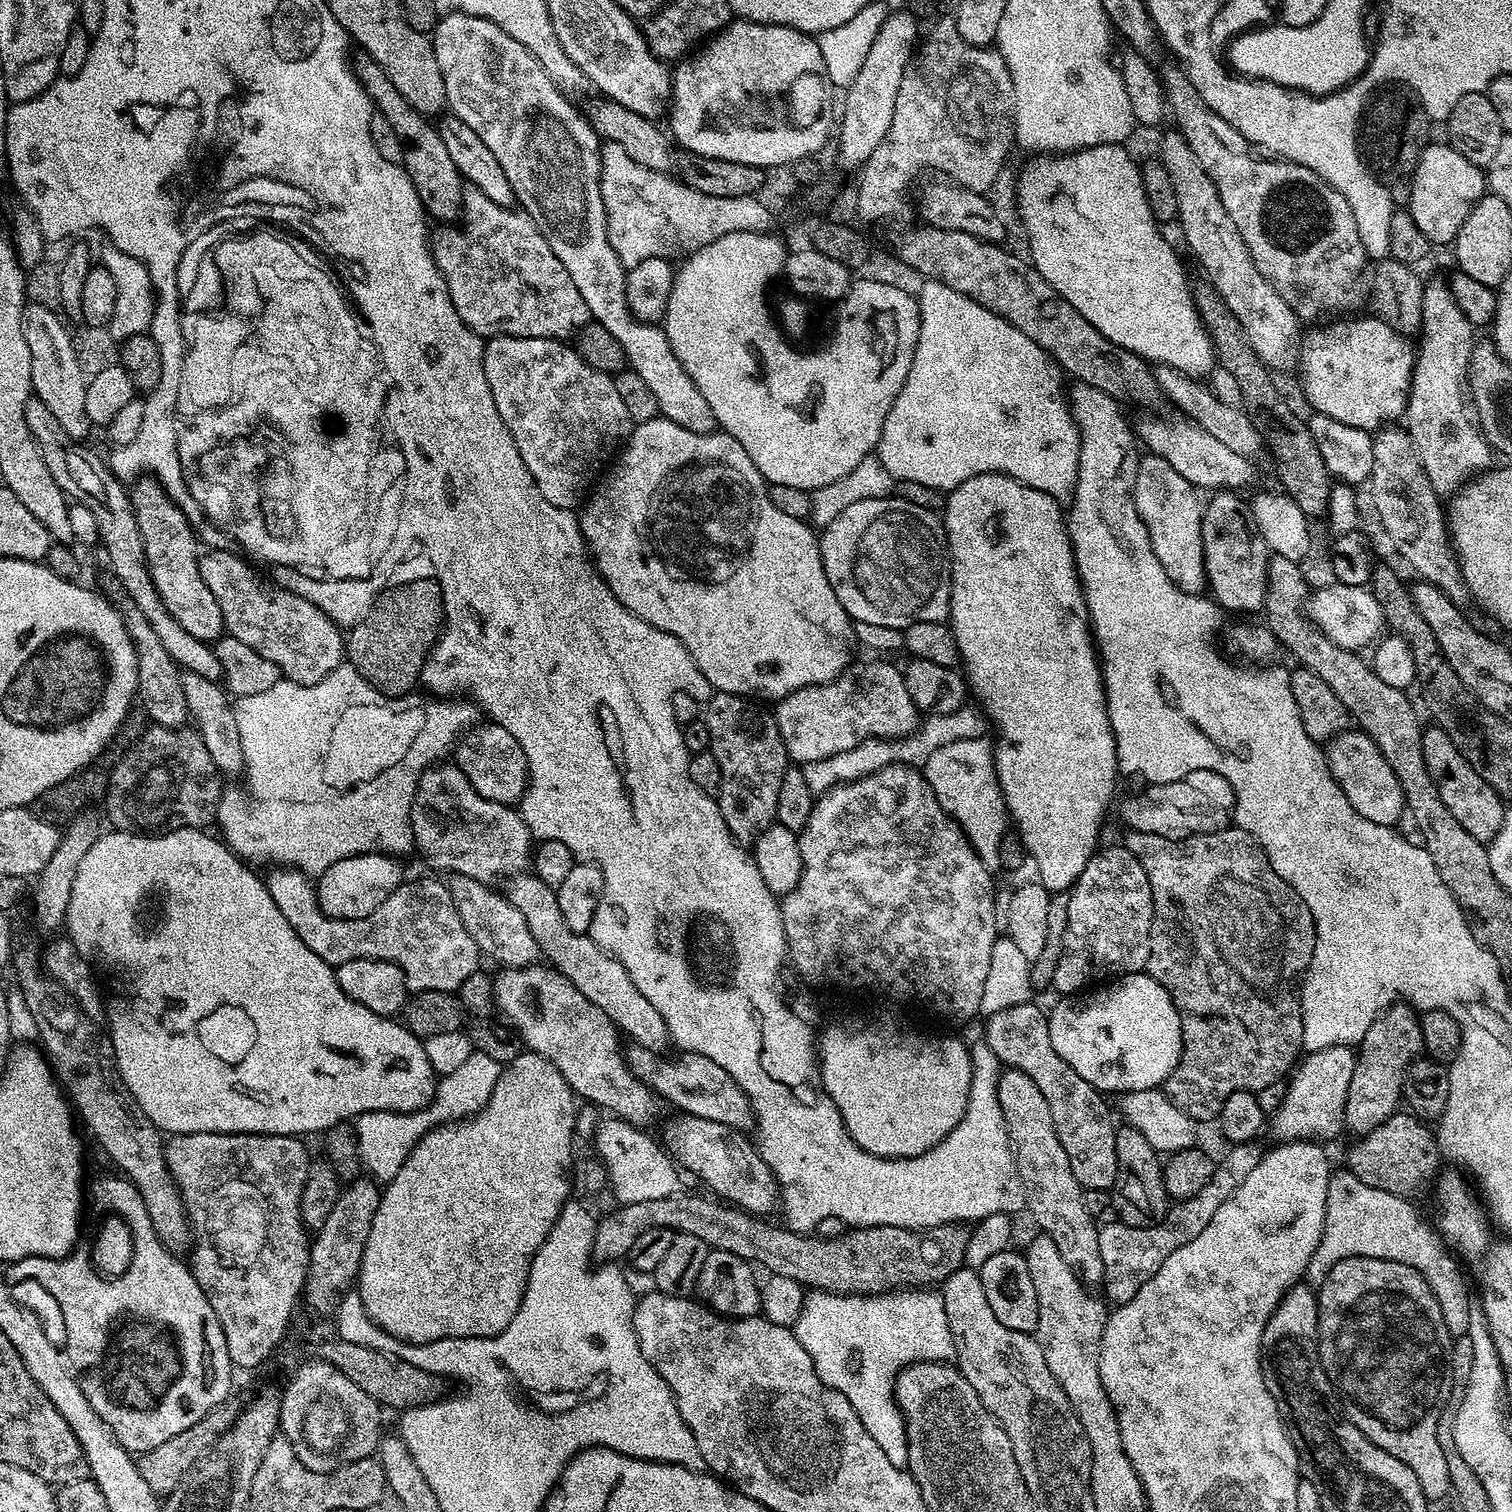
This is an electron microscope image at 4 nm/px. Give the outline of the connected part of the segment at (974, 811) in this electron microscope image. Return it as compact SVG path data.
M970 738L966 742L950 742L942 750L934 750L930 758L922 765L925 780L930 790L944 807L944 811L956 821L978 858L990 870L1000 868L998 846L1009 831L1010 817L1004 805L1004 791L996 777L994 744L988 738Z

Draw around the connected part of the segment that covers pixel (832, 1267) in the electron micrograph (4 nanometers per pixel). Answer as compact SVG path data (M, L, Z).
M677 1194L654 1198L650 1202L616 1206L609 1216L601 1215L596 1221L596 1233L591 1240L593 1257L600 1262L623 1261L638 1234L651 1228L671 1228L673 1233L685 1232L694 1234L694 1238L702 1238L709 1249L726 1250L743 1260L757 1265L760 1263L762 1267L769 1268L767 1271L771 1275L794 1278L794 1282L803 1284L805 1289L847 1294L852 1298L940 1286L946 1278L950 1278L950 1274L954 1274L954 1270L965 1267L964 1251L969 1229L964 1224L917 1229L874 1226L821 1238L816 1234L793 1232L787 1226L775 1228L767 1224L767 1219L704 1196Z

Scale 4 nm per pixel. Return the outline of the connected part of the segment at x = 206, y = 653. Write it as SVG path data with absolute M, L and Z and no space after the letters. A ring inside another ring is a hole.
M30 399L26 402L26 426L30 426L30 434L42 454L42 462L46 462L46 470L50 470L50 478L58 482L69 501L86 506L90 514L94 514L94 522L100 531L99 547L108 555L108 564L116 575L116 582L123 588L127 599L130 599L142 610L146 622L150 622L150 630L158 634L166 654L170 654L173 662L180 665L184 672L193 672L202 678L216 682L222 677L222 666L218 666L215 651L205 641L190 638L178 622L166 610L154 582L150 578L150 570L144 562L144 543L142 530L138 530L138 518L134 514L134 506L129 489L113 476L112 469L103 459L100 460L90 449L82 447L81 441L70 438L66 430L62 430L58 418L50 414L49 407L41 400Z

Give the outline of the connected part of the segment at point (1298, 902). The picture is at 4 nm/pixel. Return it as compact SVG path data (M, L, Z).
M1229 826L1223 828L1221 832L1203 832L1185 840L1171 840L1149 832L1129 831L1127 835L1126 847L1130 850L1130 854L1134 854L1134 858L1138 858L1138 862L1142 862L1142 870L1146 870L1146 878L1150 878L1152 891L1150 958L1146 971L1168 991L1174 1006L1180 1011L1182 1042L1184 1043L1182 1058L1170 1074L1170 1078L1164 1081L1162 1090L1174 1102L1174 1106L1178 1106L1178 1110L1185 1112L1191 1120L1215 1121L1219 1117L1226 1098L1230 1098L1230 1094L1235 1092L1260 1094L1264 1087L1281 1083L1301 1059L1304 1039L1302 1038L1300 990L1304 974L1314 958L1316 923L1310 914L1310 906L1306 906L1306 902L1302 902L1302 898L1282 879L1278 870L1270 866L1268 856L1260 847L1260 843L1246 830Z

